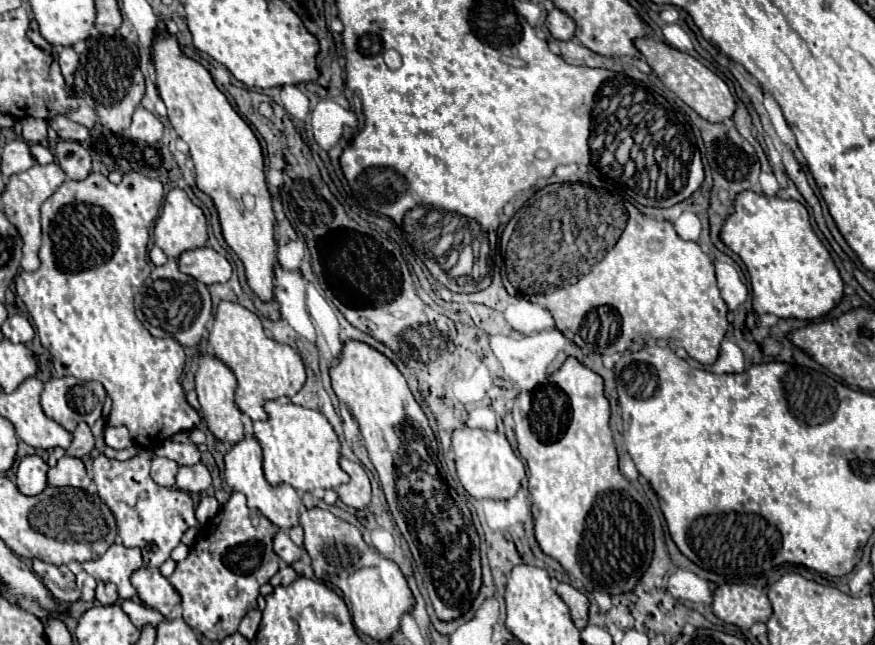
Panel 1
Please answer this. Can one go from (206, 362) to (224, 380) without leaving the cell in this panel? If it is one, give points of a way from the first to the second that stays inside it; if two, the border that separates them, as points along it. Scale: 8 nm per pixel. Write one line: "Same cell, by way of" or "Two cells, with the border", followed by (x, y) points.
Same cell, by way of (222, 370)

